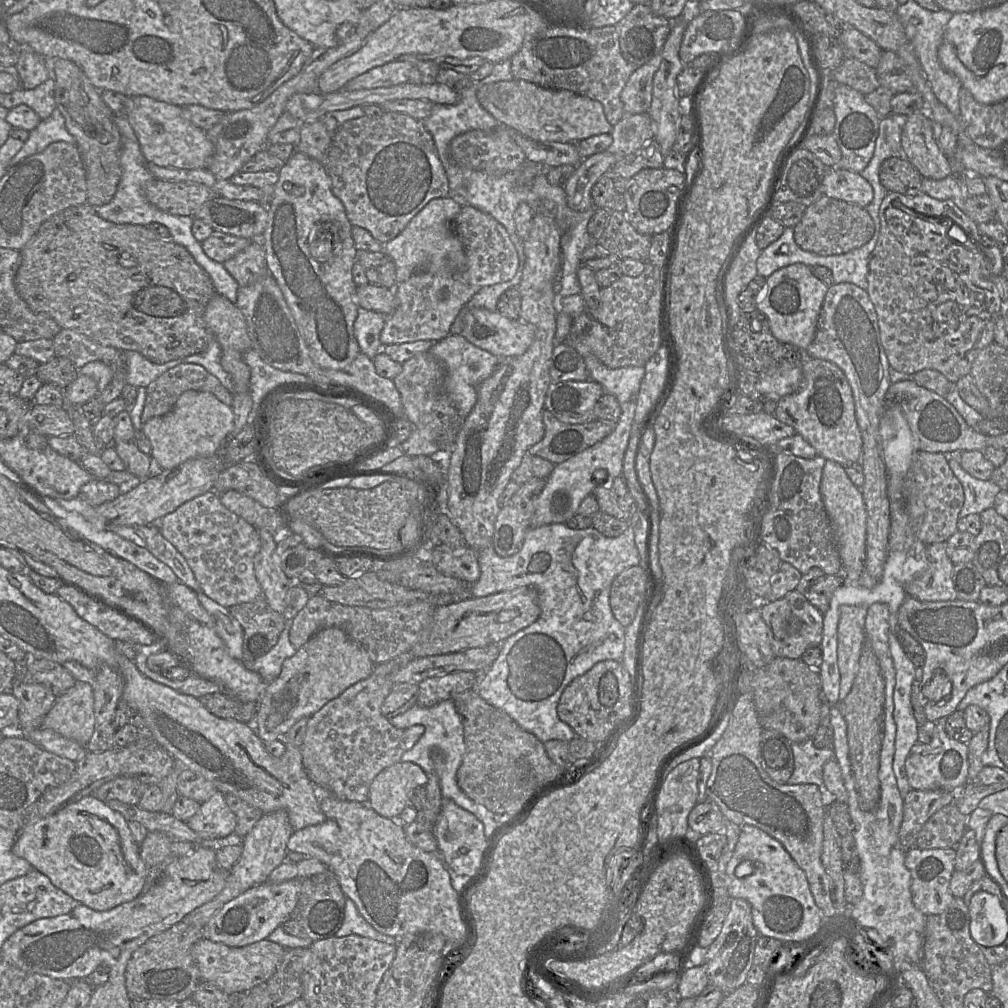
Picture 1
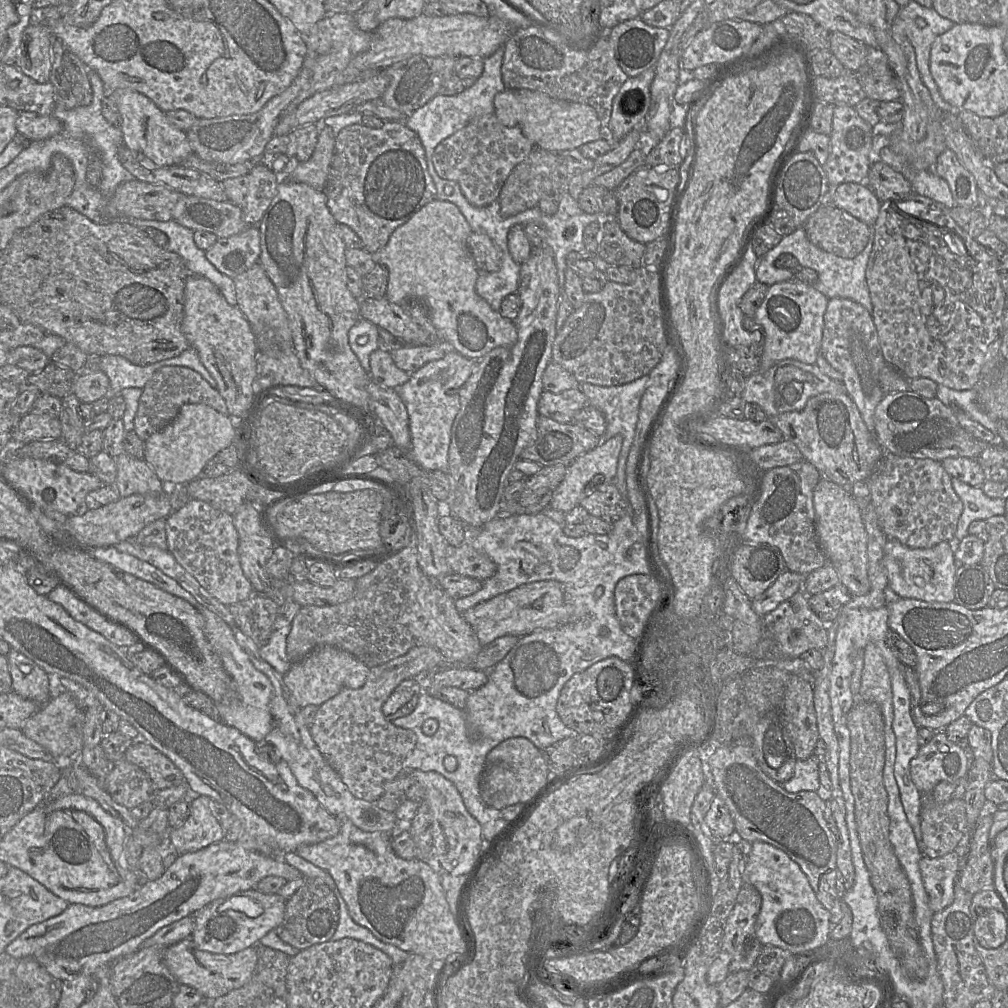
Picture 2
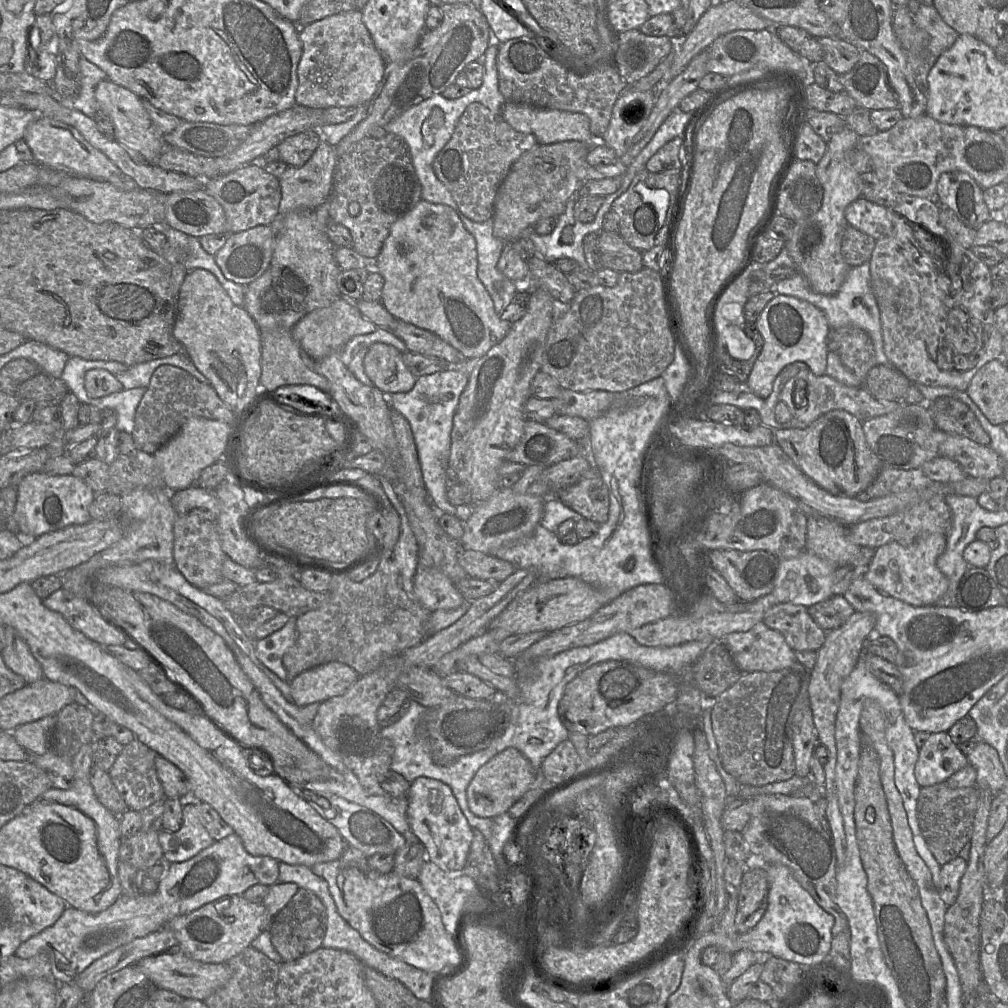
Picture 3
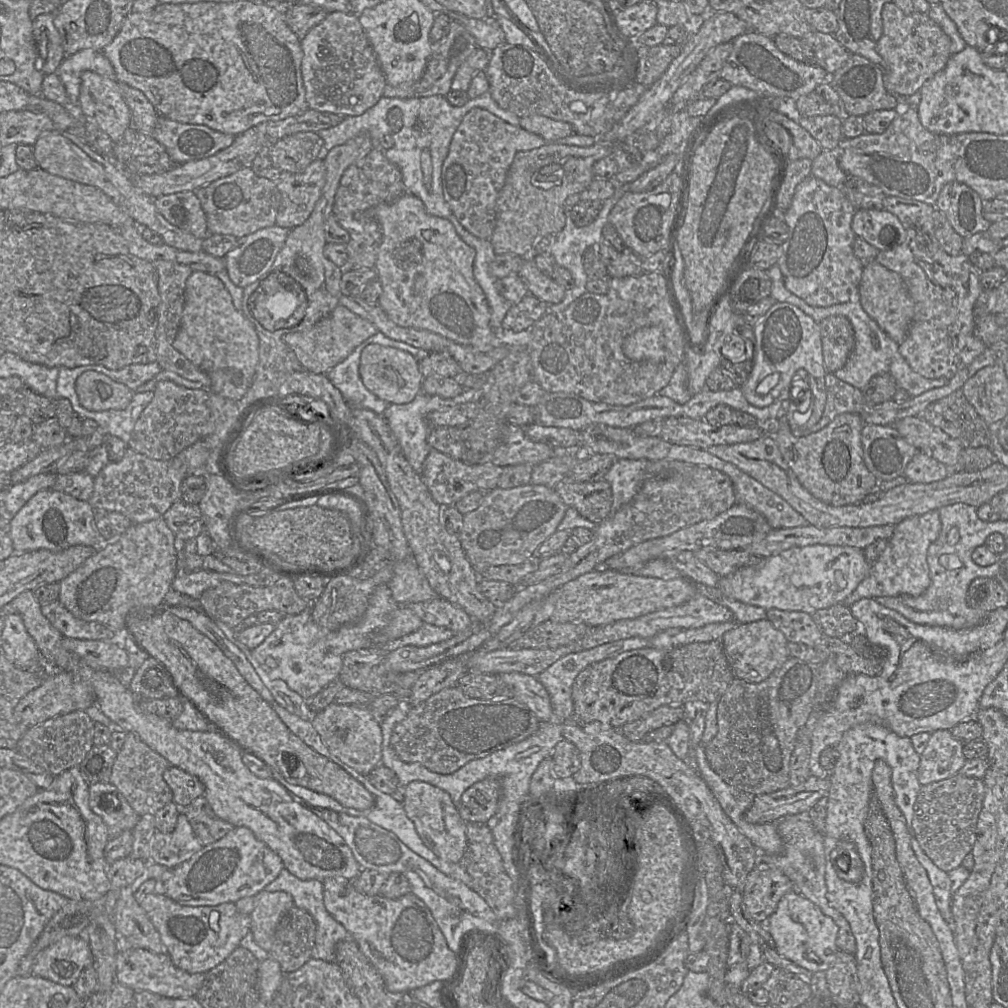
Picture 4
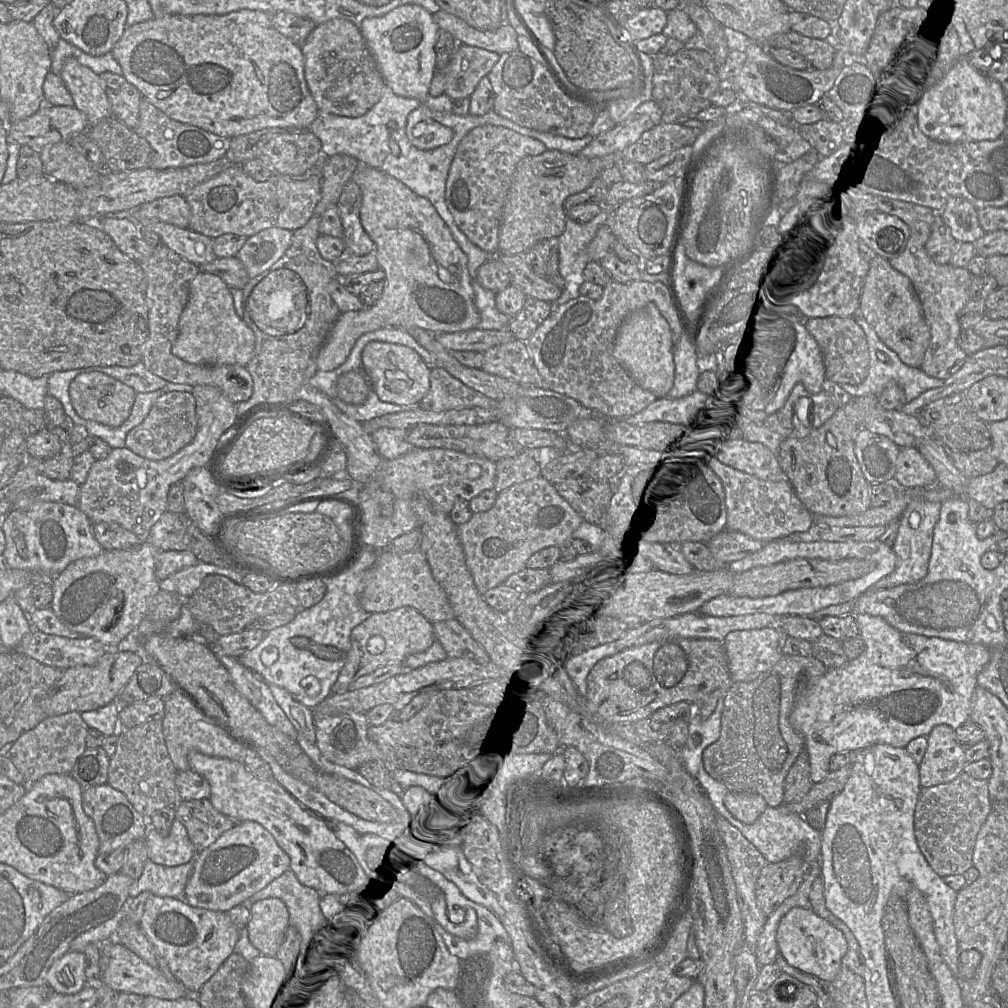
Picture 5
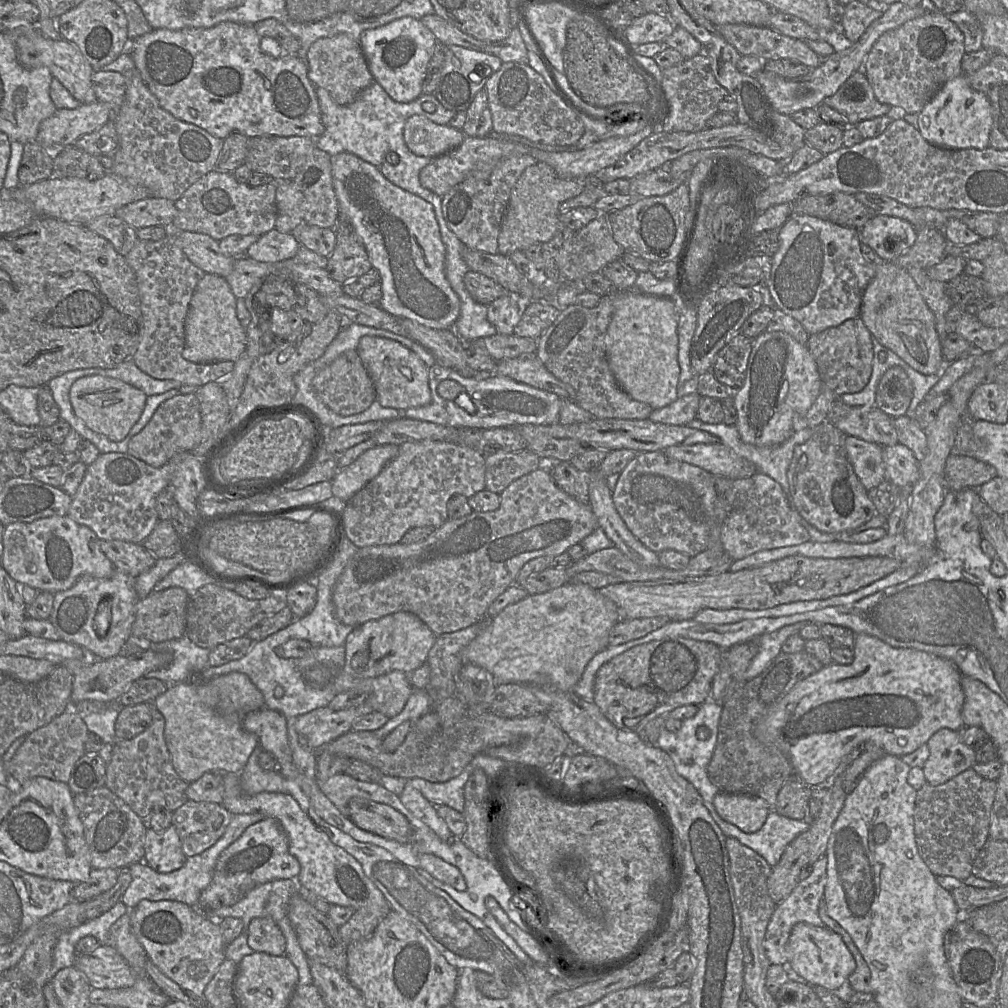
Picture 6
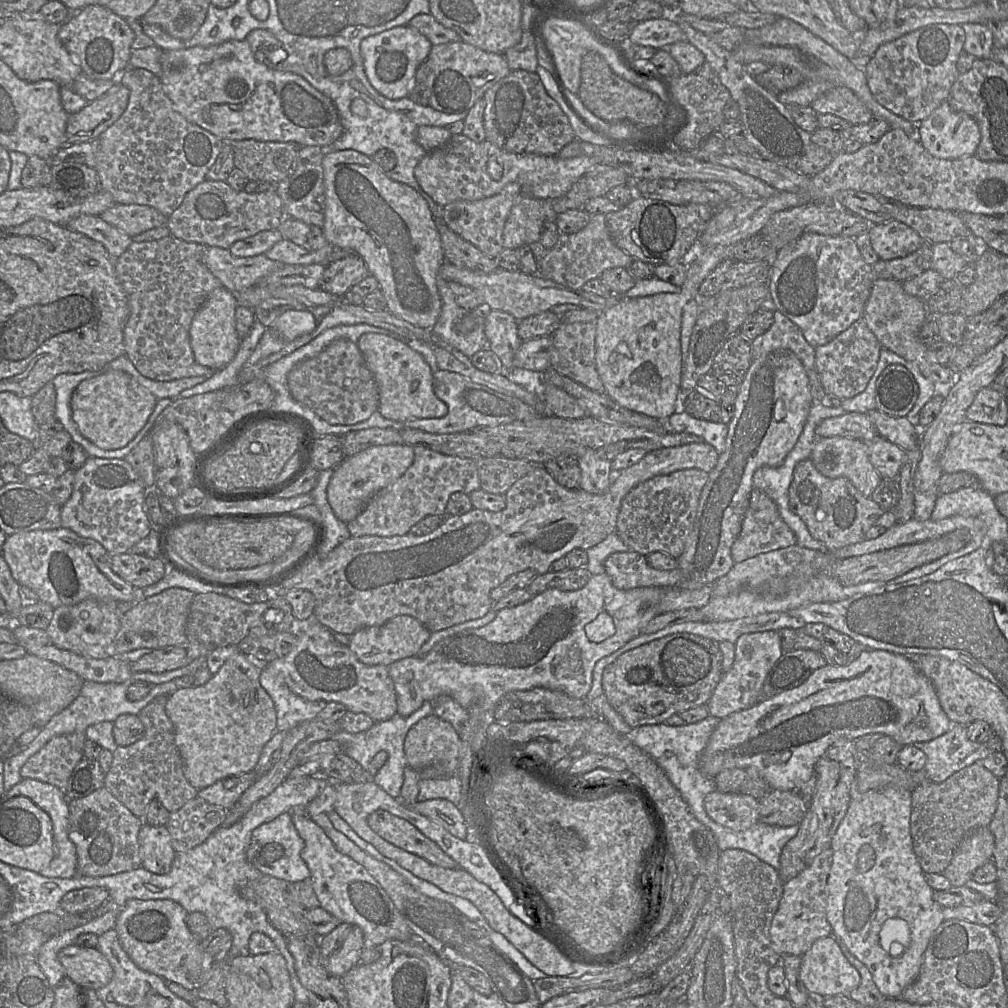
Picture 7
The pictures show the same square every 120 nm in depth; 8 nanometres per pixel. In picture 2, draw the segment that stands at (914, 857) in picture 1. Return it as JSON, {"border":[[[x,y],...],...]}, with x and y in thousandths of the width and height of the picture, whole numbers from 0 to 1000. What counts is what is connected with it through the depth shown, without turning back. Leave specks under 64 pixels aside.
{"border":[[[944,844],[931,851],[916,848],[912,854],[922,898],[928,906],[942,899],[946,894],[952,851],[953,849],[949,845]]]}

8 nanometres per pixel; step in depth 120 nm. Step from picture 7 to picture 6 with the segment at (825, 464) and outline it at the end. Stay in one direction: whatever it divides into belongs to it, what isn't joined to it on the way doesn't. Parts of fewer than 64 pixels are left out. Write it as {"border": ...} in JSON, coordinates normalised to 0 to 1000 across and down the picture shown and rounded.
{"border":[[[838,433],[837,444],[847,468],[861,487],[879,475],[874,441],[848,433]]]}

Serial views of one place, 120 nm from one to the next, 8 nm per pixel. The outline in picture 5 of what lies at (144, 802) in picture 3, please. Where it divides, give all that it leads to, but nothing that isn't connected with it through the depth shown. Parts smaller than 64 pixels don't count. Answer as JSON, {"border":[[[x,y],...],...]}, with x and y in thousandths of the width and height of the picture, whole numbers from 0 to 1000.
{"border":[[[153,714],[123,723],[117,729],[115,746],[109,752],[106,778],[121,786],[133,803],[148,813],[156,804],[177,799],[176,767],[165,741],[162,714]]]}

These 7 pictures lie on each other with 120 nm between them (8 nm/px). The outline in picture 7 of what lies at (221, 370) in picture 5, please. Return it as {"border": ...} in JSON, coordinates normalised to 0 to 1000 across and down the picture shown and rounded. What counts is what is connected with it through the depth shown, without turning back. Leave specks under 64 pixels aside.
{"border":[[[168,232],[158,238],[131,239],[114,258],[129,307],[122,328],[124,353],[150,377],[209,374],[216,368],[195,360],[188,341],[188,328],[195,307],[211,288],[220,284],[200,260],[203,245]]]}

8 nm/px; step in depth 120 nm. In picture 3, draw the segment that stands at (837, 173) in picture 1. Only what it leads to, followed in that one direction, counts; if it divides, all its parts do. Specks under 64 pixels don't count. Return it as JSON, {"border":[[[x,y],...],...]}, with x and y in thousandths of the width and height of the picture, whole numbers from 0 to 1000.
{"border":[[[853,194],[843,201],[837,214],[840,221],[868,238],[882,234],[885,231],[885,220],[880,213],[880,206]]]}

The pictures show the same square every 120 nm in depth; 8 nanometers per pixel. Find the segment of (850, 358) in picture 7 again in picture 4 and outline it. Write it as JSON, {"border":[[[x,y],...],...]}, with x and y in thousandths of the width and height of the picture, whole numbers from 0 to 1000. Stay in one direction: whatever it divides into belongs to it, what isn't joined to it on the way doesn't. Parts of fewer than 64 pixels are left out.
{"border":[[[835,313],[823,313],[813,321],[816,358],[820,370],[836,365],[848,345],[848,331],[843,318]]]}

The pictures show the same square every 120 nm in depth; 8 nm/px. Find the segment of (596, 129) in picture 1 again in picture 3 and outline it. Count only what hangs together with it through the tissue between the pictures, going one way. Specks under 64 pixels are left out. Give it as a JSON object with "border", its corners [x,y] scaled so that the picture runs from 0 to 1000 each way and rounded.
{"border":[[[501,101],[497,108],[497,116],[512,130],[529,133],[534,143],[548,143],[558,140],[572,139],[588,145],[588,134],[585,131],[584,117],[573,111],[553,108],[541,108],[524,103]]]}

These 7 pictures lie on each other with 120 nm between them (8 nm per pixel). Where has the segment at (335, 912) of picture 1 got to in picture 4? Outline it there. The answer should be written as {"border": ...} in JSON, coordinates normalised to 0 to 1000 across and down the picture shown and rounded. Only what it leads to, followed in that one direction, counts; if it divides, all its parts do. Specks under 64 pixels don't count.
{"border":[[[291,899],[279,911],[268,943],[283,965],[292,964],[310,950],[314,918],[303,903]]]}

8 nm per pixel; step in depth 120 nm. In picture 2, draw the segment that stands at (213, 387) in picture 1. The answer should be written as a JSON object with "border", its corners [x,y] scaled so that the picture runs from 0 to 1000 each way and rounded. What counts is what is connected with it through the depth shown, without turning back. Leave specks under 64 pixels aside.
{"border":[[[163,363],[153,369],[142,385],[133,415],[133,429],[144,438],[149,432],[169,421],[183,401],[190,400],[204,401],[221,412],[227,412],[222,395],[199,371],[185,363]]]}

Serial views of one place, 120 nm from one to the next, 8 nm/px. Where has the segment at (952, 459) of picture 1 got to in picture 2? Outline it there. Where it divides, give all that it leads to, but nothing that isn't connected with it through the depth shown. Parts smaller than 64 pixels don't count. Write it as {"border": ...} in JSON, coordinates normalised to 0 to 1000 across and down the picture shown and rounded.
{"border":[[[943,474],[945,485],[953,495],[955,506],[950,516],[949,526],[944,540],[950,540],[960,529],[963,518],[968,516],[978,517],[985,512],[996,512],[997,496],[981,494],[974,483],[962,482],[948,474]]]}

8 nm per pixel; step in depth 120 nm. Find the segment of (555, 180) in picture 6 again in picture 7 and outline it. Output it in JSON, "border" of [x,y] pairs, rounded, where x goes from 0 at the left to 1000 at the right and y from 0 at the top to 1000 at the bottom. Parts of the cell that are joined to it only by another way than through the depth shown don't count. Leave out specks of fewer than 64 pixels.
{"border":[[[516,191],[499,227],[499,246],[512,248],[535,238],[540,222],[547,216],[546,199]]]}

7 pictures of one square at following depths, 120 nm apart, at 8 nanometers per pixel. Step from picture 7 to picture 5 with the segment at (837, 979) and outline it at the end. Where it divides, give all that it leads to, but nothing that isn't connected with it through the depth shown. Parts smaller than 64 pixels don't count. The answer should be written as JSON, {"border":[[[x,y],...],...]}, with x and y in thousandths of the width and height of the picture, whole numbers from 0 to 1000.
{"border":[[[788,900],[783,903],[773,916],[770,932],[773,945],[783,957],[822,975],[830,968],[834,961],[835,951],[841,941],[836,926],[823,915],[811,908],[806,901]]]}

